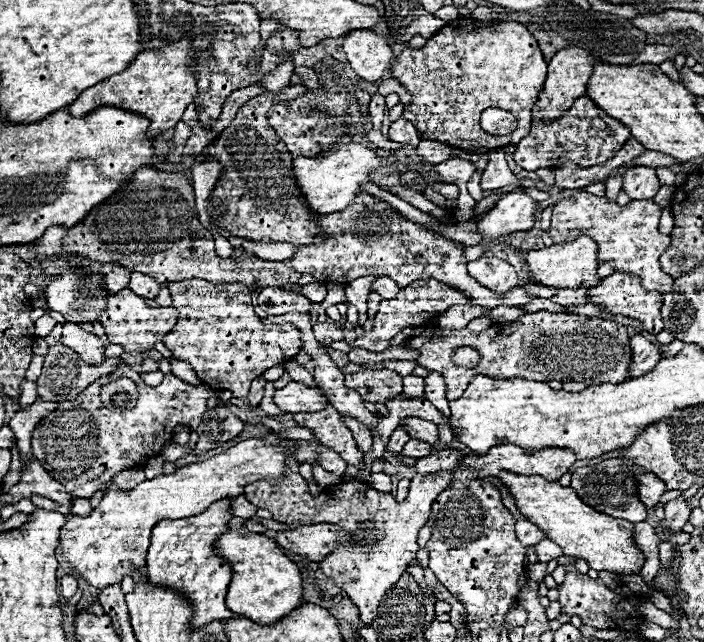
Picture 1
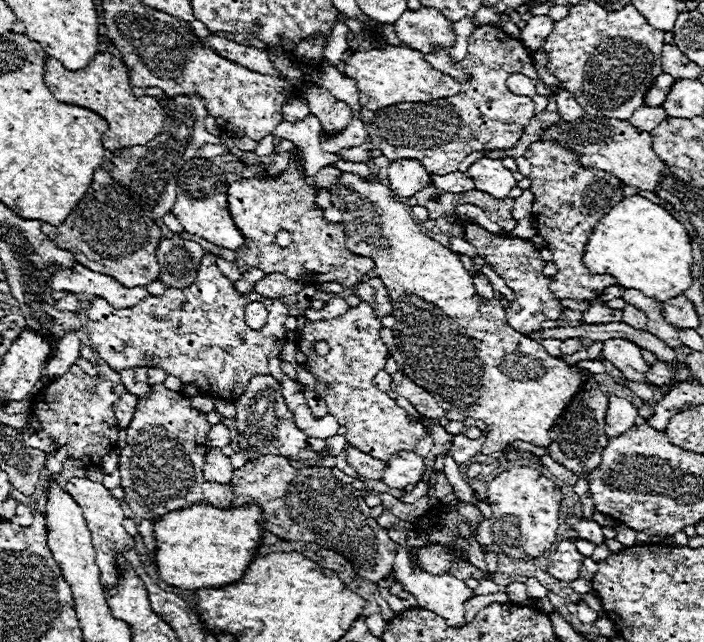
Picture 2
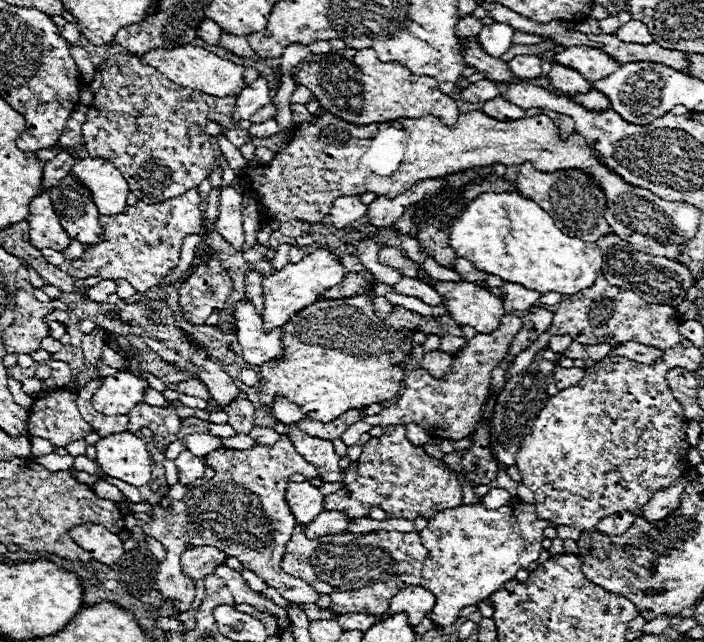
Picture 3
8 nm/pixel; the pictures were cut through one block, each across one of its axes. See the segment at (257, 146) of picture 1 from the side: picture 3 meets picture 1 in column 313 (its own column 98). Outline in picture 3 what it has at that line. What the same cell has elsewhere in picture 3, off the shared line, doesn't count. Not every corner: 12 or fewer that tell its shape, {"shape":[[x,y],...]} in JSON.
{"shape":[[68,174],[48,194],[62,228],[86,246],[102,242],[90,190]]}

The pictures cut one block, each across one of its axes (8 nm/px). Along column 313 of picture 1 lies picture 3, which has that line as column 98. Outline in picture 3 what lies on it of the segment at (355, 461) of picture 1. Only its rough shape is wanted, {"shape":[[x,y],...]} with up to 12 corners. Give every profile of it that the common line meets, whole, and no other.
{"shape":[[90,386],[76,390],[82,418],[104,438],[126,430],[128,414],[104,416],[92,408]]}

